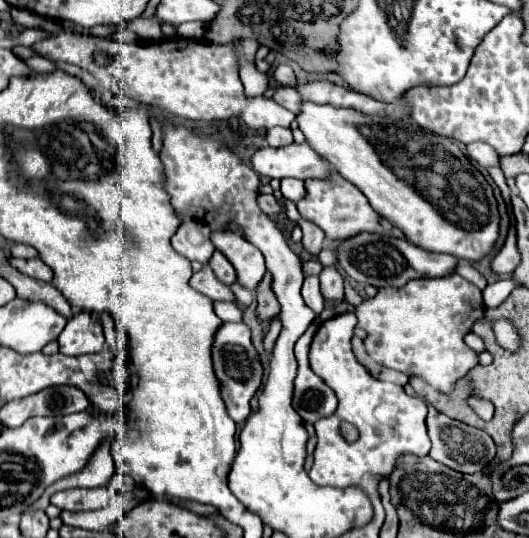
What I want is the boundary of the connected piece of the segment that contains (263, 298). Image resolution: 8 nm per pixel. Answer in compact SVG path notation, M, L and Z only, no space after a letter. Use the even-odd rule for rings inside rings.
M270 273L264 275L262 283L258 283L256 287L256 299L258 299L258 305L256 305L256 317L260 321L270 321L272 317L278 315L278 301L270 289Z

